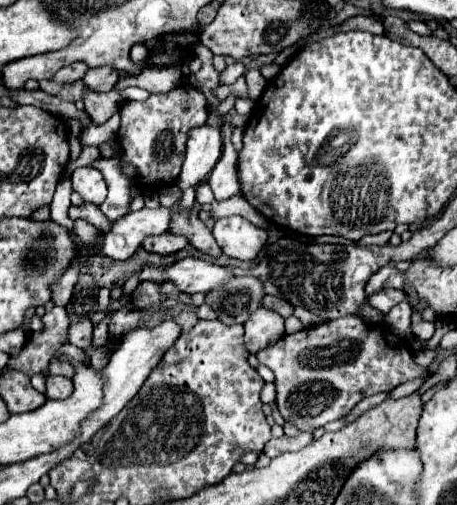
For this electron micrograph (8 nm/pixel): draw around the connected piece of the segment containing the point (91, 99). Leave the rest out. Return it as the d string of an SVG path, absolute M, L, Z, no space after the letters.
M111 90L107 93L85 92L83 94L84 109L93 124L103 124L113 114L119 112L123 99L119 92Z

